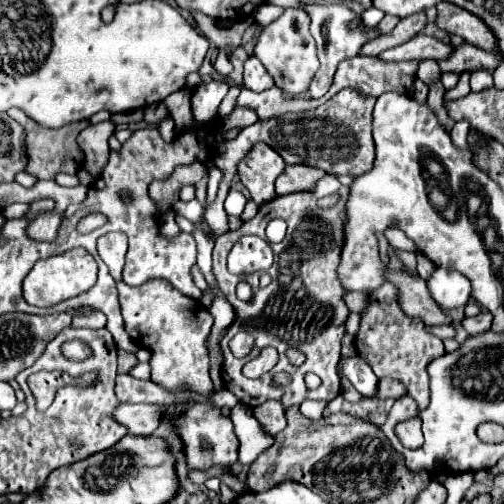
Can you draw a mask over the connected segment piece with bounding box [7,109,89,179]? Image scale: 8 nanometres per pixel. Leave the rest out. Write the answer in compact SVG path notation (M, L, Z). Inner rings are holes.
M9 109L7 115L17 119L27 133L25 145L27 145L27 159L29 161L27 161L25 173L29 173L37 179L55 179L57 173L71 173L73 175L83 165L83 151L77 145L77 135L89 125L89 121L79 121L77 125L65 125L61 129L47 129L47 127L41 127L39 123L35 123L33 119L29 119L21 109Z

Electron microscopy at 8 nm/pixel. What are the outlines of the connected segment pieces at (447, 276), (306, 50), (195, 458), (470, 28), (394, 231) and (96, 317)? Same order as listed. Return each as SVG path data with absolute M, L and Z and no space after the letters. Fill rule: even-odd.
M435 269L431 279L427 281L431 297L443 309L463 307L471 301L471 283L465 275L447 269Z
M285 9L279 19L269 23L267 27L261 29L255 51L253 51L259 61L269 69L271 77L275 79L275 85L281 87L287 95L301 95L309 89L309 81L313 79L313 73L317 71L317 49L315 41L309 33L309 17L301 9ZM281 33L283 39L281 39Z
M195 403L193 409L189 409L183 417L175 421L175 427L185 441L185 455L187 465L191 469L209 469L211 465L225 465L231 467L237 461L237 449L239 439L233 431L233 423L229 417L225 417L219 409L207 405L207 403Z
M437 3L437 27L463 37L467 43L477 45L481 49L497 49L497 39L473 13L465 13L465 9L457 9L457 5L449 3Z
M387 227L387 231L385 231L385 237L387 237L387 241L389 241L389 245L391 245L393 249L415 251L415 245L413 245L413 241L409 241L409 239L405 237L405 233L403 233L399 227Z
M93 311L87 317L73 317L73 325L75 327L87 327L87 329L101 329L105 327L107 317L101 311Z

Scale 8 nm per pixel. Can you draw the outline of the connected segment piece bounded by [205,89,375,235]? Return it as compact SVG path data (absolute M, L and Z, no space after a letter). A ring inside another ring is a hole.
M343 89L341 93L333 95L327 103L301 111L301 113L285 113L279 117L271 117L265 121L257 121L255 125L245 127L237 139L233 141L223 141L213 155L213 163L225 173L225 181L221 181L221 193L217 195L217 201L209 205L209 213L205 219L213 229L217 229L217 235L223 235L227 227L227 213L223 209L223 199L231 187L231 179L235 175L235 167L239 159L255 145L255 143L265 143L271 149L275 149L287 165L309 165L309 167L319 167L325 173L333 175L351 175L359 177L373 167L375 159L375 145L373 145L373 135L371 135L371 111L375 105L375 97L361 97L361 93L353 93L353 89Z

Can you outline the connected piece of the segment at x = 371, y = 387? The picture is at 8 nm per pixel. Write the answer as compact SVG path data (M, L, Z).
M355 355L349 359L343 359L339 363L343 375L353 383L353 387L367 399L375 399L377 397L377 375L371 371L371 367L359 357Z

